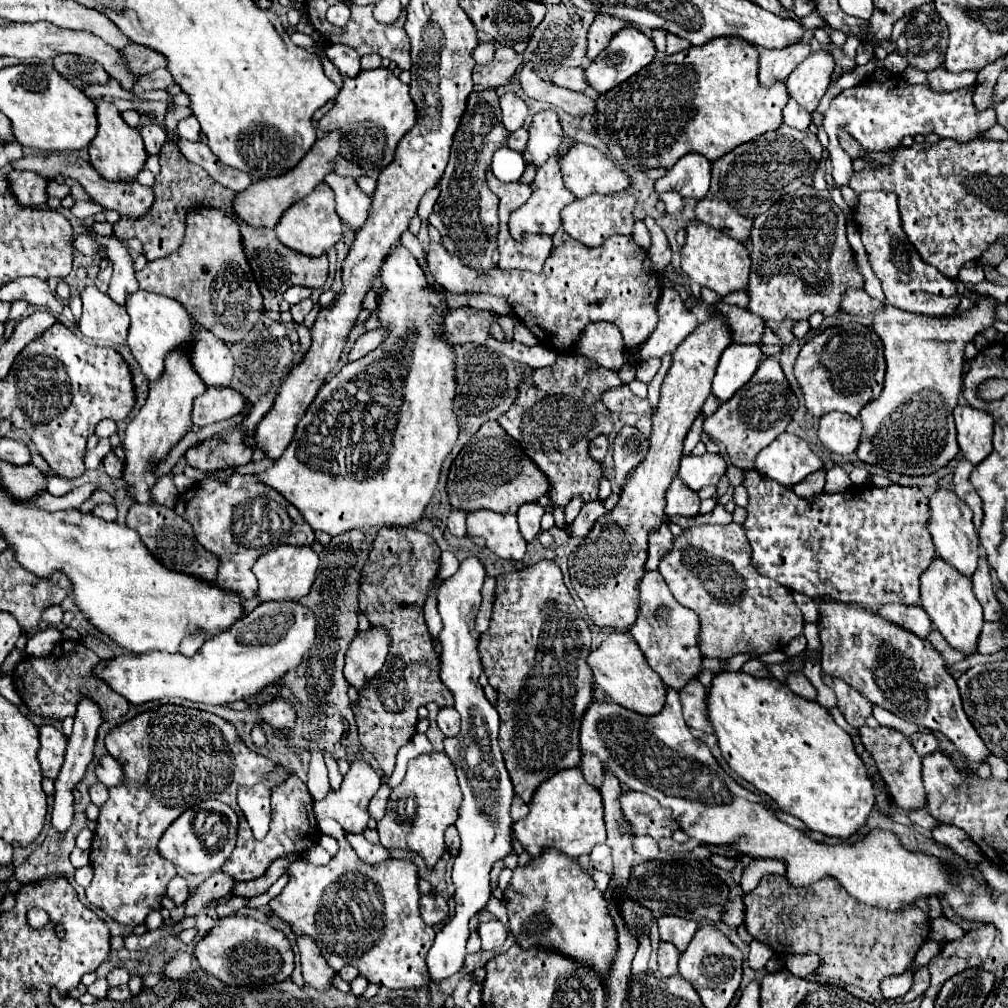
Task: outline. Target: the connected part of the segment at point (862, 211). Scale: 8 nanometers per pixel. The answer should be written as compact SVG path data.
M871 191L859 195L859 205L855 209L855 223L861 233L861 241L869 253L875 275L883 285L887 301L903 311L929 315L929 317L951 317L957 313L959 295L957 285L947 279L935 267L923 263L915 247L907 241L907 235L901 229L897 195L885 191Z

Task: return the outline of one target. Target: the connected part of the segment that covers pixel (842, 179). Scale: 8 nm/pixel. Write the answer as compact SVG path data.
M891 75L887 81L879 83L867 79L855 87L849 87L835 95L825 111L823 129L829 135L829 155L833 163L833 179L839 187L847 185L853 175L853 159L837 145L837 129L845 127L859 143L863 153L887 153L897 151L903 143L903 137L911 135L929 135L935 133L941 139L955 139L967 143L997 123L993 107L977 111L971 101L971 87L941 93L933 91L927 83L909 85L901 75Z

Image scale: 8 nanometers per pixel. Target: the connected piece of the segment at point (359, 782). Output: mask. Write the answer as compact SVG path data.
M355 759L349 767L349 771L345 773L343 777L343 783L339 787L337 793L329 793L325 799L321 801L315 801L315 817L317 821L325 819L325 817L331 817L335 819L347 833L363 833L367 829L367 823L369 823L369 813L367 813L367 805L371 801L371 797L375 795L375 791L381 787L383 783L383 777L379 777L373 767L361 759Z

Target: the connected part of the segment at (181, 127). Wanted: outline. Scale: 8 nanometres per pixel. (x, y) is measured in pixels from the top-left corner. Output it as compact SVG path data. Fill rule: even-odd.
M191 115L183 121L179 121L177 125L177 135L179 137L185 137L185 139L191 139L191 141L197 141L201 139L201 131L199 131L199 121Z

